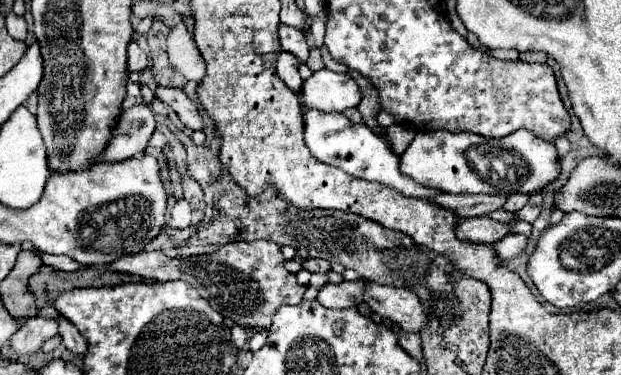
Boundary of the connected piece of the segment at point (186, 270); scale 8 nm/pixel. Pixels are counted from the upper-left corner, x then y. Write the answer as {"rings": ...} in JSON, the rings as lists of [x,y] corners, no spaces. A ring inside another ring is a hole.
{"rings":[[[228,243],[212,255],[202,255],[196,259],[164,259],[164,255],[140,253],[118,259],[108,265],[120,273],[140,275],[152,281],[186,281],[200,291],[204,299],[244,329],[270,329],[272,317],[280,305],[298,305],[306,293],[306,287],[296,281],[296,275],[286,271],[284,255],[276,243]]]}

